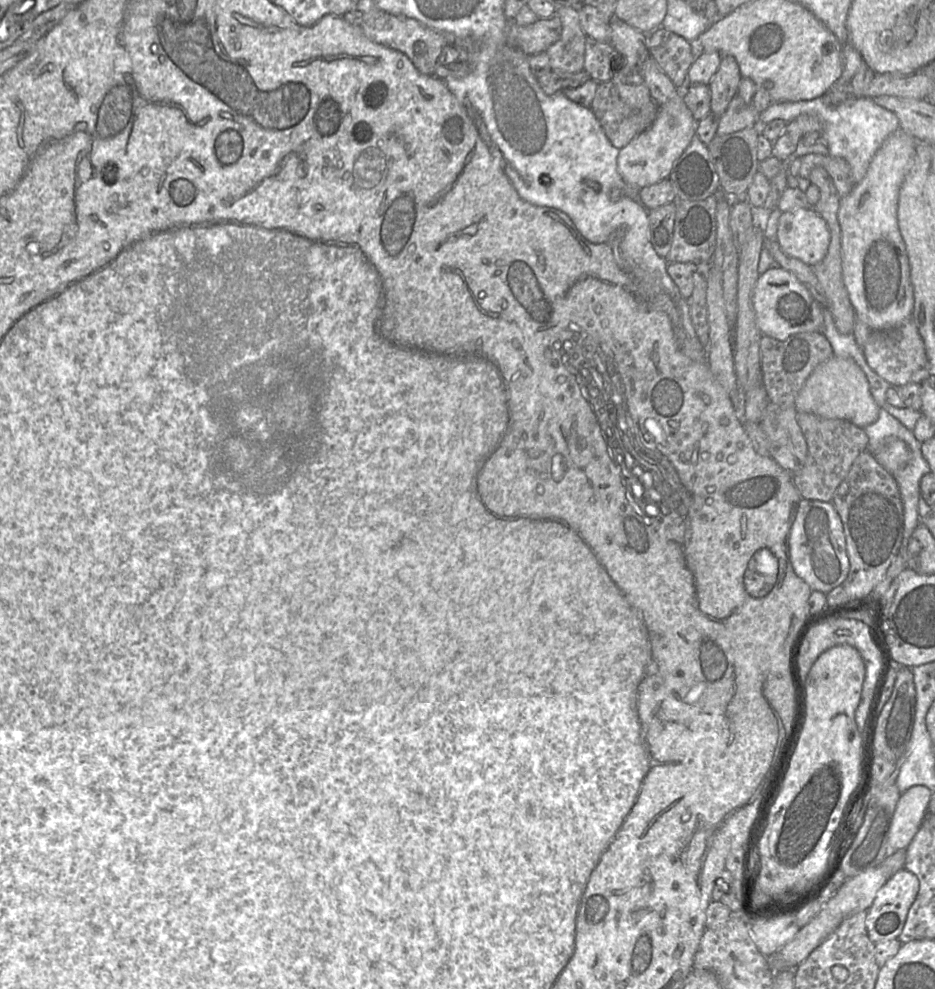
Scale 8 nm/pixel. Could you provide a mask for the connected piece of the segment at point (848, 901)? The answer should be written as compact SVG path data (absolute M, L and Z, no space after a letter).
M900 849L887 856L880 866L870 868L855 877L846 879L811 922L802 927L792 940L779 951L769 956L769 965L773 972L778 973L785 969L795 969L836 930L843 920L858 912L868 911L880 888L900 869L904 869L905 860L906 850Z

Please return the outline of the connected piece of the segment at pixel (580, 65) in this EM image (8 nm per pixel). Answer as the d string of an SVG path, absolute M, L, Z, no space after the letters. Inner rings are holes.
M578 7L557 8L562 23L560 38L545 51L552 69L576 73L584 69L585 38L578 15Z

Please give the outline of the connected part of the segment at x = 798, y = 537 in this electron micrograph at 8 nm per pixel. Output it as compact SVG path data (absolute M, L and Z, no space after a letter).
M802 499L787 546L794 572L812 591L828 594L846 580L850 570L846 539L841 518L831 502Z

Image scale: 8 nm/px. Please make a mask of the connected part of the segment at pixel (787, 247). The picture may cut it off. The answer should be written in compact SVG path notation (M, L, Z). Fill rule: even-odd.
M794 209L781 214L777 242L789 257L815 266L827 254L830 232L825 220L811 209Z

